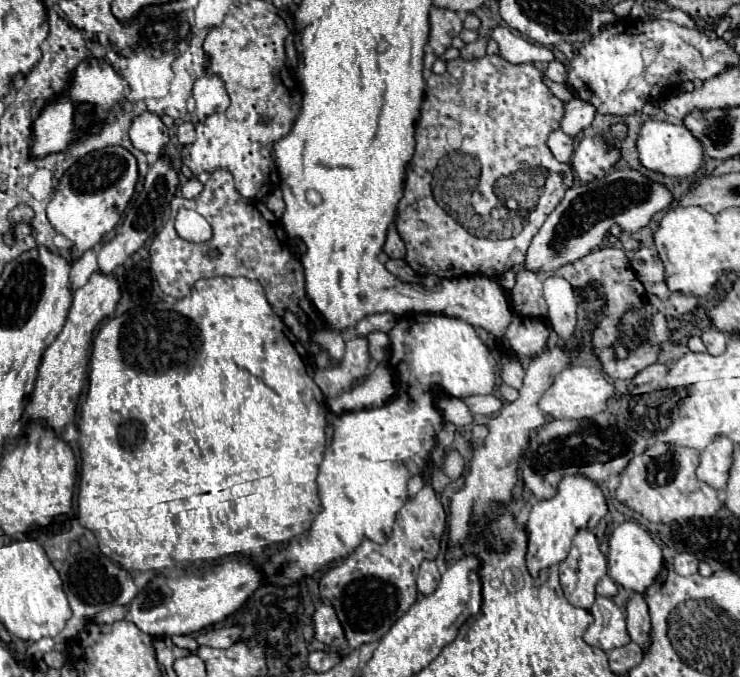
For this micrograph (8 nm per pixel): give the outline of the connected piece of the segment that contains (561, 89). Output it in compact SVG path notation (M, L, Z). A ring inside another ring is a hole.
M547 76L543 78L545 80L545 84L553 90L553 94L559 98L559 100L563 100L563 102L569 102L571 98L573 98L573 92L565 86L565 84L557 84L557 82L551 82Z

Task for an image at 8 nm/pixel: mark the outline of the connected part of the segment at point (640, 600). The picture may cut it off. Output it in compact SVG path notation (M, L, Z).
M635 592L627 600L627 632L633 642L637 642L641 648L649 646L649 634L651 634L651 624L649 624L649 608L645 602L645 596Z

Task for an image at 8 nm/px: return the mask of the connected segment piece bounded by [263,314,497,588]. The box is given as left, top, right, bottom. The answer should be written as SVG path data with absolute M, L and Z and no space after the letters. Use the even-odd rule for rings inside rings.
M407 314L397 320L393 330L389 332L391 340L390 362L396 370L398 397L394 397L389 404L381 408L357 410L357 412L343 412L333 418L333 440L331 446L325 450L325 458L319 468L319 494L323 510L315 518L313 526L295 536L287 548L271 556L263 564L265 582L285 588L293 582L299 582L305 576L313 576L315 572L323 570L329 562L347 558L365 538L383 544L391 536L391 528L395 522L395 514L408 499L408 480L412 476L425 470L425 461L431 448L437 442L437 434L443 430L445 422L437 408L437 400L441 396L453 398L467 398L475 394L491 394L495 390L495 376L497 376L497 362L475 332L471 324L449 318L443 314Z

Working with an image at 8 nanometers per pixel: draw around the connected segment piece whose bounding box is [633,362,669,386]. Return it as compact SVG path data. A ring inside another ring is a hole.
M655 362L655 364L647 366L643 372L637 374L637 376L633 378L633 384L637 386L637 384L647 384L647 382L651 382L651 380L661 380L663 376L667 376L667 372L669 372L669 366L667 366L667 364Z

